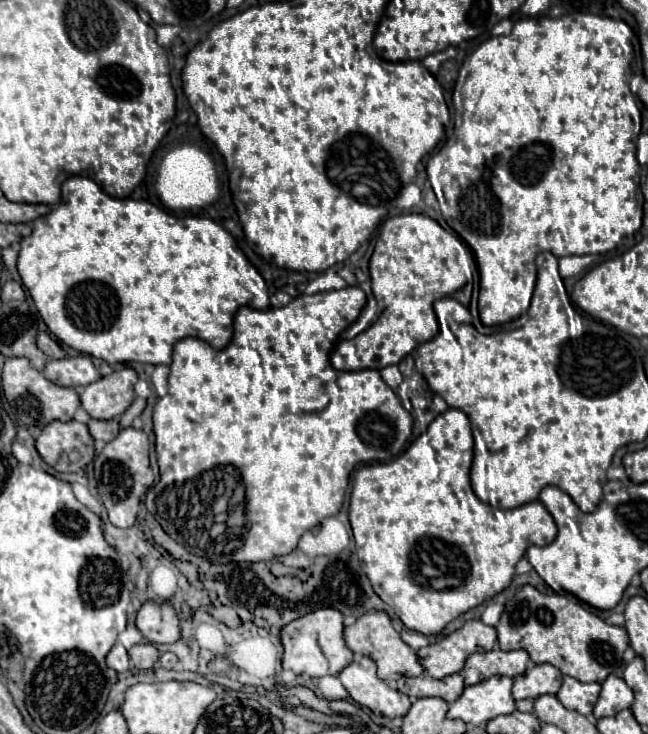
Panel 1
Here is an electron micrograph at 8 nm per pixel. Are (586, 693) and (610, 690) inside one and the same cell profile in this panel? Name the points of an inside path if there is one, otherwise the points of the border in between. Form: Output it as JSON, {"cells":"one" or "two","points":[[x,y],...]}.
{"cells":"two","points":[[591,717],[601,691],[601,684]]}

